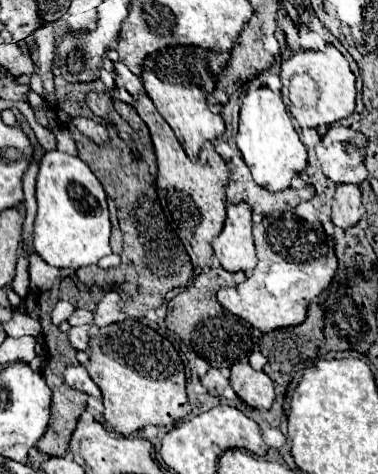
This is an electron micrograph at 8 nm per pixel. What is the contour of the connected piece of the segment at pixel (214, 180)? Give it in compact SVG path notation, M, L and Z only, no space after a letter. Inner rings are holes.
M138 94L132 102L140 118L150 128L150 136L156 148L157 177L156 188L158 198L164 200L176 232L180 238L186 238L196 252L198 260L206 264L212 258L212 240L222 232L226 220L226 184L229 182L230 171L227 163L215 150L201 150L197 162L193 162L184 154L178 138L172 134L172 128L152 106L152 100L146 94Z

